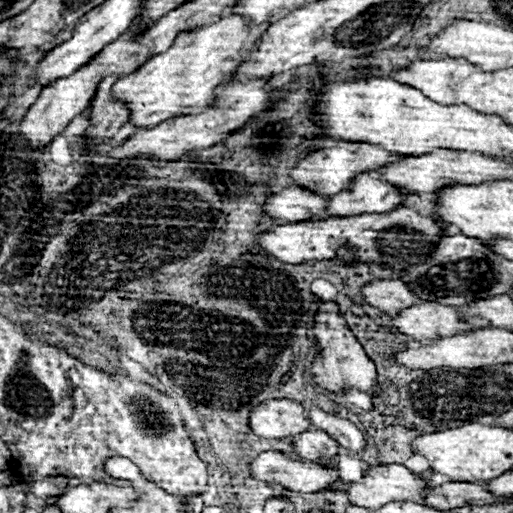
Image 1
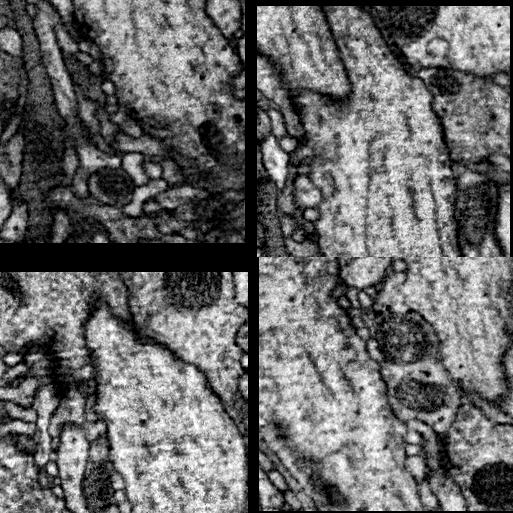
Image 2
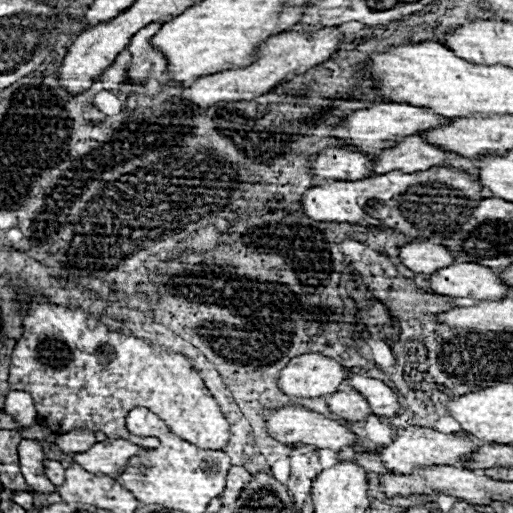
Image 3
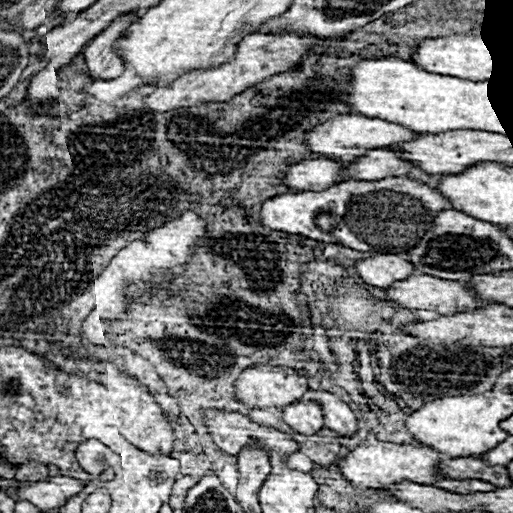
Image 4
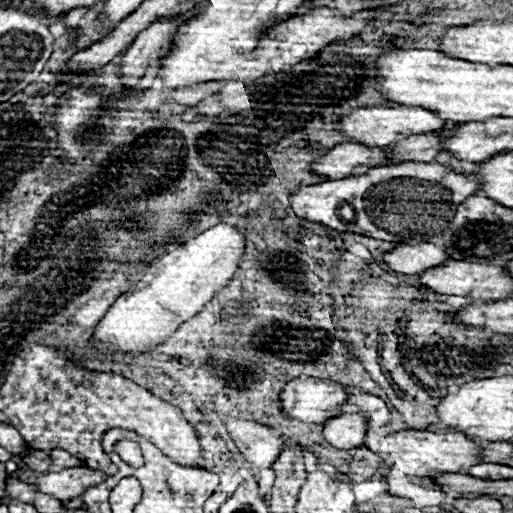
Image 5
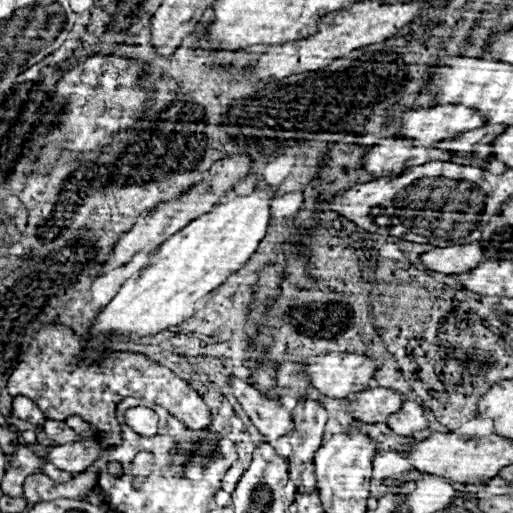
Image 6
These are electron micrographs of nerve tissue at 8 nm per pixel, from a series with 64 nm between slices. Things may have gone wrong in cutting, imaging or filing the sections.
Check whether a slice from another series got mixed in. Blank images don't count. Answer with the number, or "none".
2

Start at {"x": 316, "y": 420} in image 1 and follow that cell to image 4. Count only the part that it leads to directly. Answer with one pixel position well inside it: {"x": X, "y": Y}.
{"x": 339, "y": 417}

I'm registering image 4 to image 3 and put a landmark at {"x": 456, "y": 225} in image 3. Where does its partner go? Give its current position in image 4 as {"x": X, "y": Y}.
{"x": 407, "y": 237}

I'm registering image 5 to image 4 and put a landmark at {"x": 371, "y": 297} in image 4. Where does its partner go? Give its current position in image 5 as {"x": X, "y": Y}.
{"x": 392, "y": 284}

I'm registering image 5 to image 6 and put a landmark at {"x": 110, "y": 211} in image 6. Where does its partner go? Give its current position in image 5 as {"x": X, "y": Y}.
{"x": 91, "y": 239}

